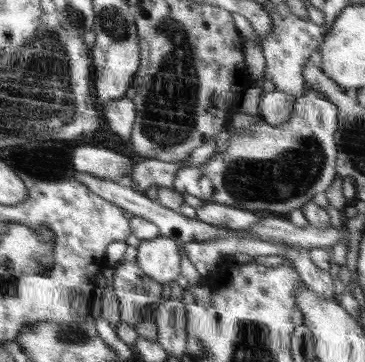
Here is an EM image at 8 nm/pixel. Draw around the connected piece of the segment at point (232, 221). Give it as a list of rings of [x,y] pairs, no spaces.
[[[204,202],[202,207],[196,209],[195,218],[216,227],[241,230],[258,223],[262,219],[262,214],[234,208],[222,203]]]

